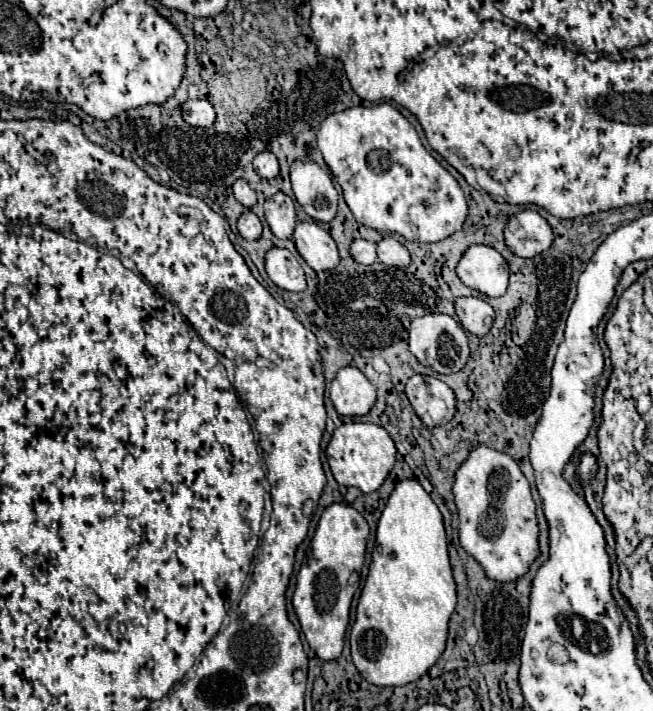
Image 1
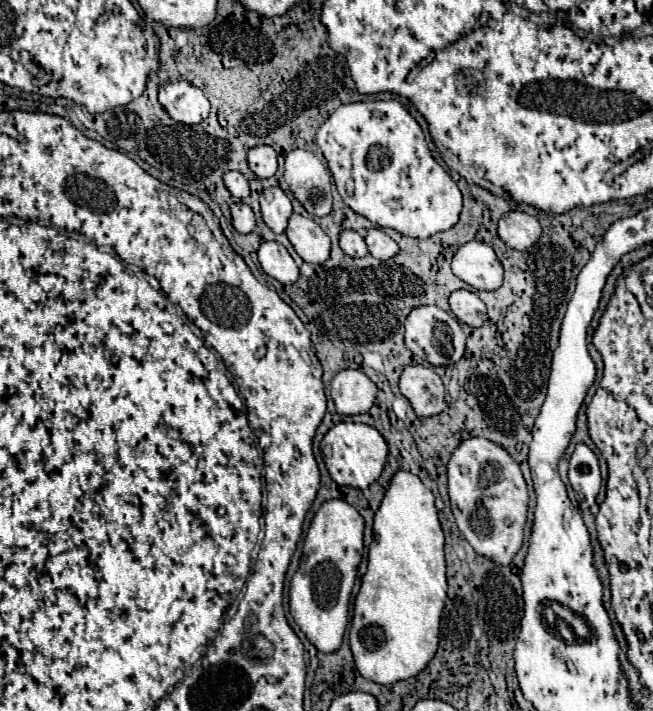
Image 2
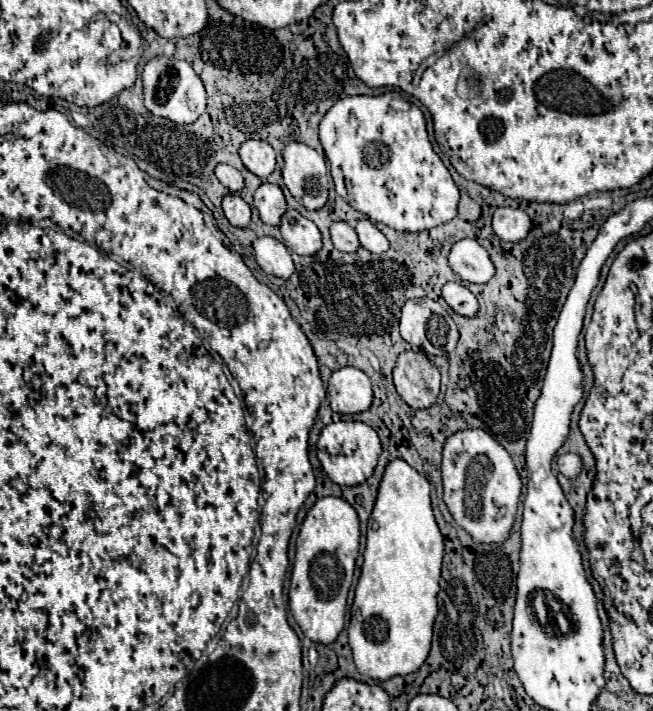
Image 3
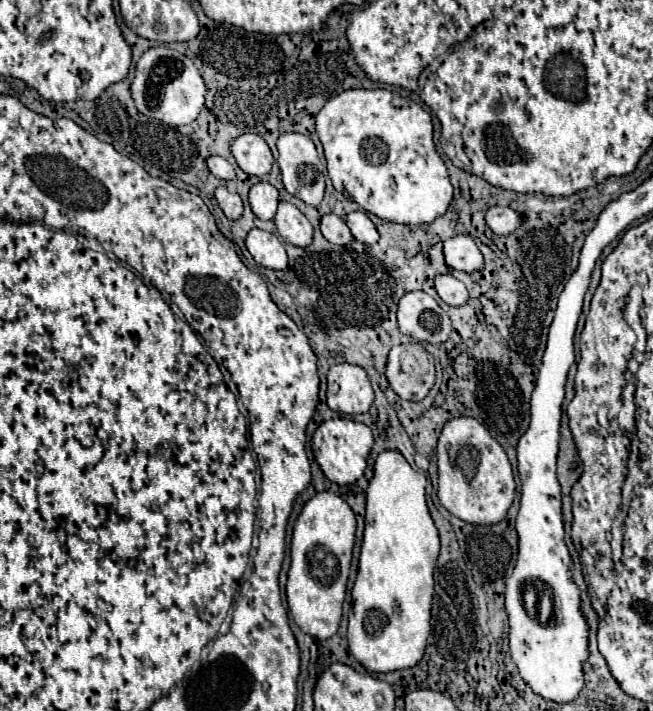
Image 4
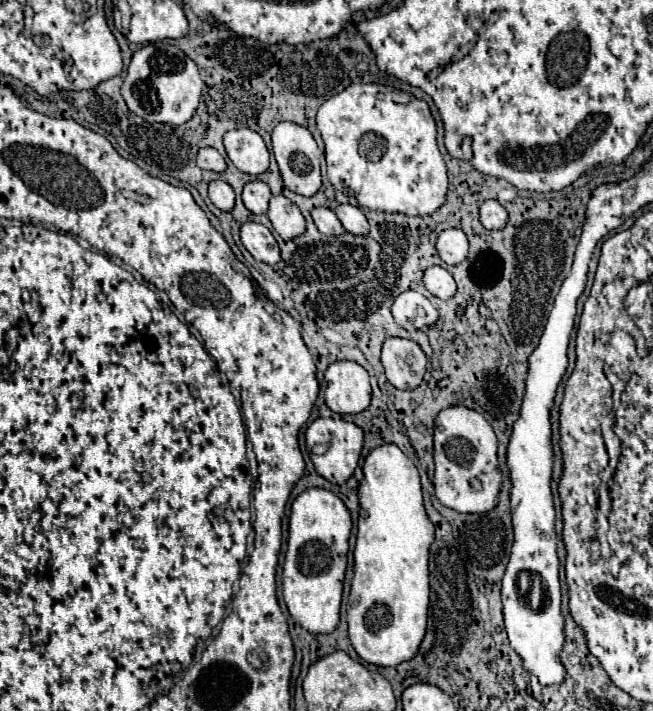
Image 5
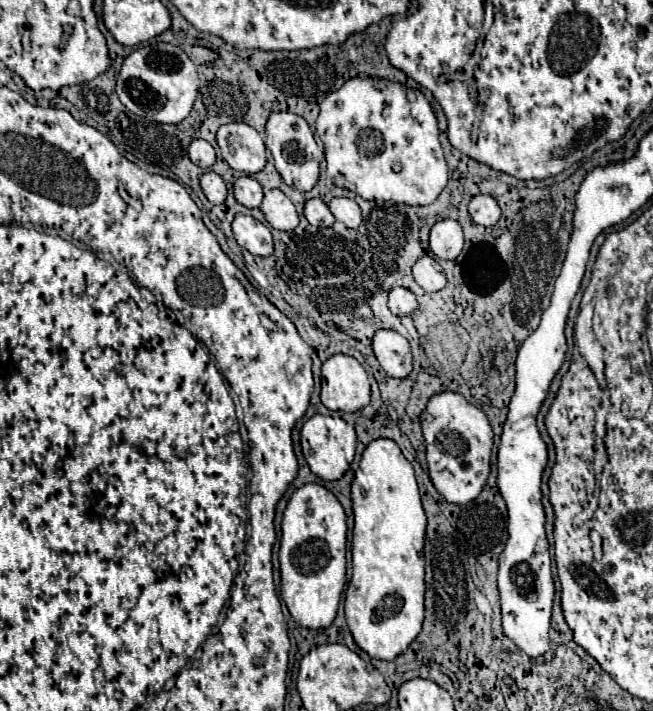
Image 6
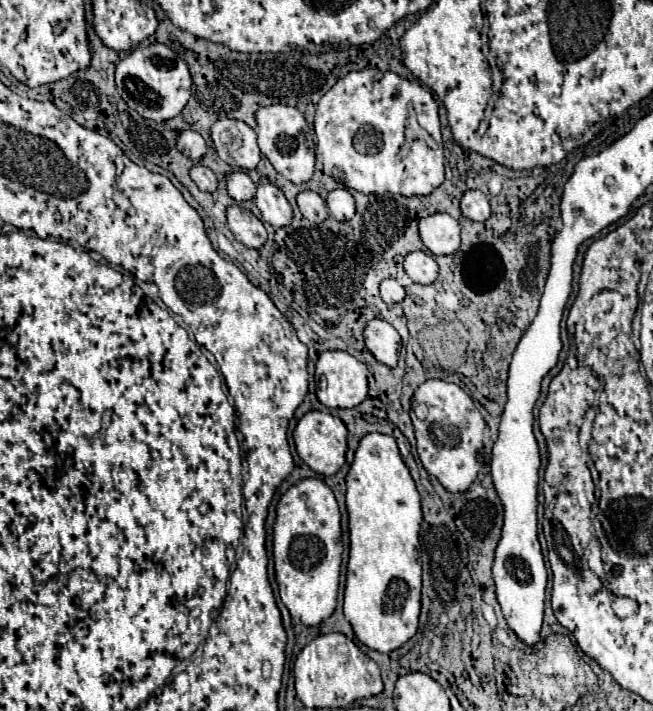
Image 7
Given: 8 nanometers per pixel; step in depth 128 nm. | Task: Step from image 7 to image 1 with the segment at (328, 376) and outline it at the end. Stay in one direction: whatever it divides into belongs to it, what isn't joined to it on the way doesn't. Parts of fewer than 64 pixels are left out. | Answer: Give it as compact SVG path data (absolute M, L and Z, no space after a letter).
M346 366L332 382L330 400L342 416L364 416L376 404L376 388L358 368Z

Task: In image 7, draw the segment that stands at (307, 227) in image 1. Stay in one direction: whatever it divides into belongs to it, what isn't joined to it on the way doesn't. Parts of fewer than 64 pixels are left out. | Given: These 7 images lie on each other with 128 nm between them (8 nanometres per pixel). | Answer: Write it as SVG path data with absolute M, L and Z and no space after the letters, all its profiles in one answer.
M260 184L254 202L262 212L262 220L272 226L288 226L292 222L292 208L280 188L274 184Z

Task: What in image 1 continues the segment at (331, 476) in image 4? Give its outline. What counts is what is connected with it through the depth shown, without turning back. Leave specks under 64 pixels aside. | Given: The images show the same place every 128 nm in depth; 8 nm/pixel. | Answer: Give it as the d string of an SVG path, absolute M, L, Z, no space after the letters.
M346 422L332 434L332 440L326 448L326 458L330 464L330 470L340 486L346 488L358 488L364 494L370 494L378 490L386 476L390 474L394 462L396 462L396 446L390 438L390 434L376 424L366 422Z

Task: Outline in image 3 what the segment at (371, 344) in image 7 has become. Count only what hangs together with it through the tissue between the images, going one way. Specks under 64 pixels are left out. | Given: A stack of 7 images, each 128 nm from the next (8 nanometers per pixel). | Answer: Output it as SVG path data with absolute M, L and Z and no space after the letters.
M408 350L394 368L394 386L410 408L430 408L440 394L440 372L426 354Z

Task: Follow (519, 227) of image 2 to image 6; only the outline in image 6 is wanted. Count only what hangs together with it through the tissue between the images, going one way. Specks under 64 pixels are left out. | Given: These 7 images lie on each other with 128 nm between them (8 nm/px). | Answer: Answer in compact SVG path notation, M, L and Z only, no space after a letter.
M482 194L472 198L472 204L468 206L468 210L470 210L472 220L480 226L486 226L486 228L494 226L502 216L500 206L496 204L496 200L492 196L482 196Z

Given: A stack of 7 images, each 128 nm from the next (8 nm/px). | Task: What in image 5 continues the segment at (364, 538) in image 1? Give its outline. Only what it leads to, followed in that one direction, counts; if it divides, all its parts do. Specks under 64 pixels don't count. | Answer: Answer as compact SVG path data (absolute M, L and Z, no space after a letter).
M310 488L292 502L282 592L288 612L310 634L330 634L340 622L340 600L350 532L350 512L334 492Z

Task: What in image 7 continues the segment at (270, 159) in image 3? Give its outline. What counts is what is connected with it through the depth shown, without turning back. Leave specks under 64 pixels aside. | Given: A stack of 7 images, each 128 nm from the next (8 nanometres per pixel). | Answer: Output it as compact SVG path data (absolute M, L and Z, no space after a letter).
M218 120L212 126L212 140L218 156L230 166L252 170L260 162L256 132L240 120Z

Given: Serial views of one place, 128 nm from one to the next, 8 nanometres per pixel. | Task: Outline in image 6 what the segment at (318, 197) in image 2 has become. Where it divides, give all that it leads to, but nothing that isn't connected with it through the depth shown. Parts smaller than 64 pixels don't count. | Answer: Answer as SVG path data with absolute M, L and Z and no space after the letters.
M276 112L270 116L268 124L266 124L266 148L270 150L274 162L276 162L276 170L280 172L282 180L300 190L300 192L308 192L316 186L318 182L318 172L320 172L320 164L318 164L318 144L312 136L310 126L306 124L306 120L302 116L290 114L290 112Z

